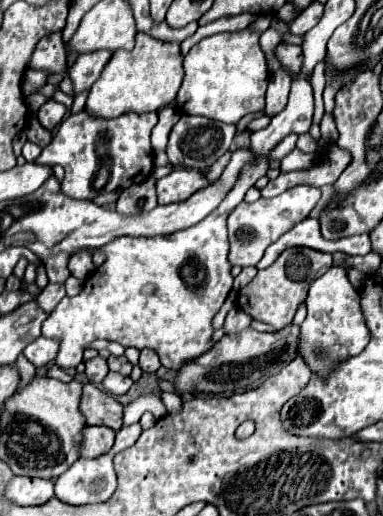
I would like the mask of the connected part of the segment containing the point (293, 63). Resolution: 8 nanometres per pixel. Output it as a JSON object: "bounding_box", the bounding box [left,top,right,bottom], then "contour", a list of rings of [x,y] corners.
{"bounding_box":[279,44,303,78],"contour":[[[293,44],[279,46],[279,60],[281,60],[281,66],[291,74],[291,78],[297,78],[299,70],[303,68],[303,50],[301,50],[301,46],[293,46]]]}

